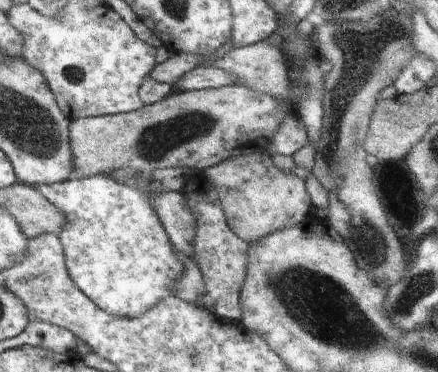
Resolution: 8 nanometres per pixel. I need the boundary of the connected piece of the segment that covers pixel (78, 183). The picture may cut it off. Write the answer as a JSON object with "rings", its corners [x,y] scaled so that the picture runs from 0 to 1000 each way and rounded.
{"rings":[[[317,462],[306,476],[306,497],[269,492],[247,473],[210,470],[169,476],[123,497],[98,495],[80,508],[107,540],[132,556],[151,594],[162,602],[155,621],[135,632],[151,723],[174,772],[228,831],[260,852],[315,852],[356,825],[365,809],[397,793],[397,772],[420,734],[420,712],[411,691],[397,680],[393,653],[347,551],[347,519],[377,513],[374,497],[356,487],[347,465]]]}

